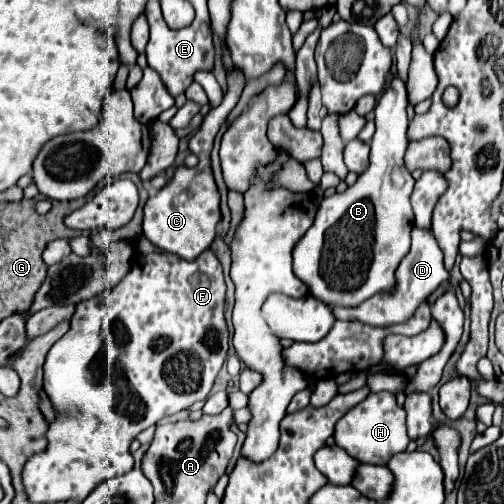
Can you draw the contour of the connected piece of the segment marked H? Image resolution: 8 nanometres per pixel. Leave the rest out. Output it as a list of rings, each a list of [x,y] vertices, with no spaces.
[[[388,391],[370,393],[362,403],[352,407],[336,423],[334,441],[338,447],[342,447],[348,455],[358,459],[360,463],[386,465],[392,455],[406,451],[410,443],[406,435],[406,411],[396,403],[394,393],[388,393]]]

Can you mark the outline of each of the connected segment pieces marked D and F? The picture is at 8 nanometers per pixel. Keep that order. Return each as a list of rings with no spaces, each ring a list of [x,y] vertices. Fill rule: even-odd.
[[[414,225],[414,229],[412,229],[412,249],[396,269],[396,279],[398,279],[396,289],[392,293],[378,293],[372,299],[364,301],[360,307],[354,307],[354,309],[334,307],[332,311],[334,311],[334,317],[340,319],[340,321],[356,321],[358,319],[358,321],[374,325],[374,327],[388,327],[388,325],[394,325],[394,323],[404,323],[404,319],[408,319],[418,309],[418,305],[432,291],[436,291],[436,287],[440,283],[448,281],[450,277],[450,273],[444,267],[444,253],[438,247],[438,241],[432,235],[432,231],[430,229],[424,231],[422,227]]]
[[[206,249],[198,259],[194,261],[186,261],[180,259],[172,253],[134,253],[132,255],[134,261],[130,263],[130,271],[126,277],[122,277],[122,281],[112,287],[108,293],[102,293],[98,297],[92,297],[88,301],[80,301],[76,305],[76,311],[70,319],[70,329],[64,337],[60,337],[48,351],[46,361],[44,361],[44,391],[48,393],[48,397],[52,399],[54,407],[58,409],[58,419],[54,423],[50,423],[48,431],[46,431],[46,439],[48,439],[48,447],[42,453],[32,455],[22,469],[22,483],[24,483],[24,491],[28,495],[28,501],[32,503],[54,503],[54,501],[66,501],[66,499],[74,499],[74,501],[82,501],[92,489],[96,489],[100,483],[104,483],[104,479],[116,477],[116,475],[124,475],[128,473],[134,463],[132,463],[132,455],[130,455],[130,443],[136,439],[136,435],[144,429],[148,429],[150,425],[156,425],[162,417],[174,415],[186,407],[190,407],[196,401],[204,401],[214,385],[214,379],[222,367],[222,363],[226,361],[226,353],[228,353],[228,327],[224,321],[224,299],[226,299],[226,283],[222,277],[222,265],[216,259],[216,255]],[[110,451],[118,455],[118,461],[110,463]]]

